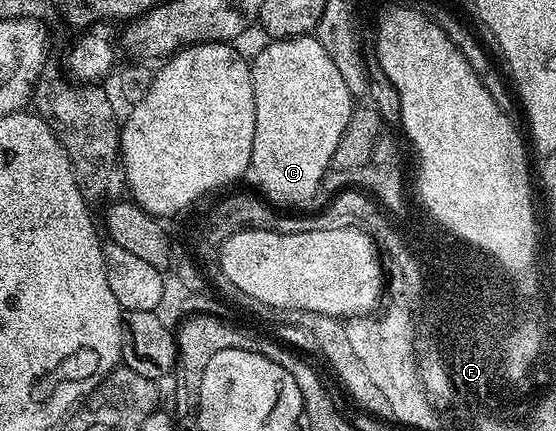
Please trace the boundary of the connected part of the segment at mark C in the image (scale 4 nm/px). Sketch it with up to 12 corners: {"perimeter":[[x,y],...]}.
{"perimeter":[[316,35],[252,57],[251,177],[313,198],[355,97]]}

